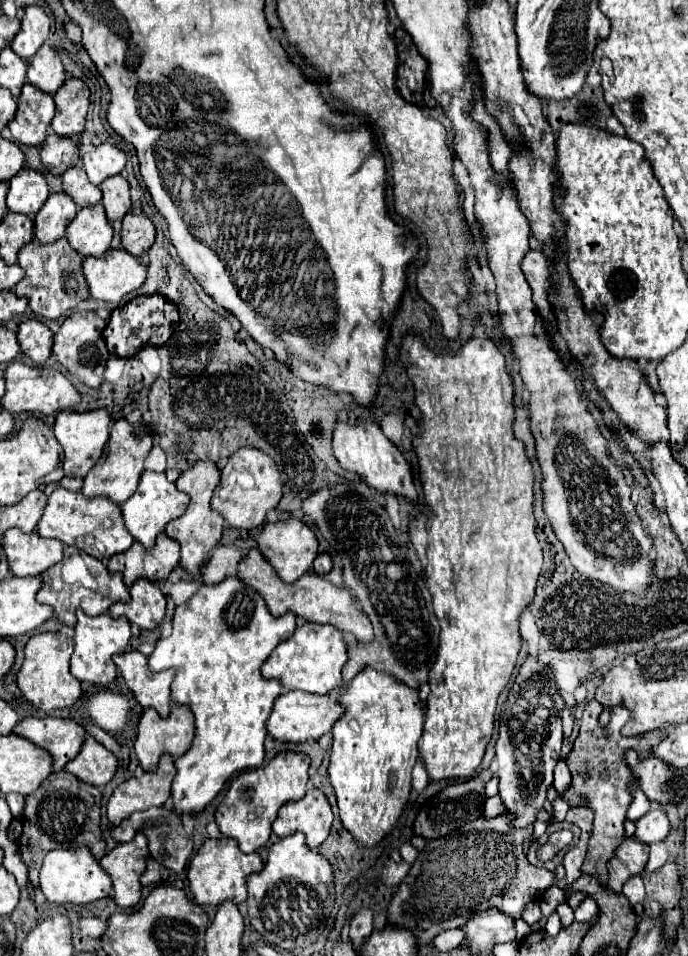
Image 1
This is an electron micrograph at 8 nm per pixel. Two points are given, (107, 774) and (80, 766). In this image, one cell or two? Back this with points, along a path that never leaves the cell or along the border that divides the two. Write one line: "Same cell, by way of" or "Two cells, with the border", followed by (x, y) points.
Same cell, by way of (87, 774)

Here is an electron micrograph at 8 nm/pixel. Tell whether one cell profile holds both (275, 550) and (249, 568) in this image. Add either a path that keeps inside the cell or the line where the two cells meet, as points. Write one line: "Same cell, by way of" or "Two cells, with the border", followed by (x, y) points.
Two cells, with the border (256, 547), (266, 558), (266, 561), (272, 565), (280, 579), (286, 583), (294, 583), (294, 581), (303, 577), (306, 573), (313, 572)

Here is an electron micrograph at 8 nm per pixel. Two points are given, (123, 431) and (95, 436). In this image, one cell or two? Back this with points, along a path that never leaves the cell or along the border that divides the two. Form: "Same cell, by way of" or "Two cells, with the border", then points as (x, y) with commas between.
Two cells, with the border (84, 478), (100, 460), (110, 440), (113, 421)

